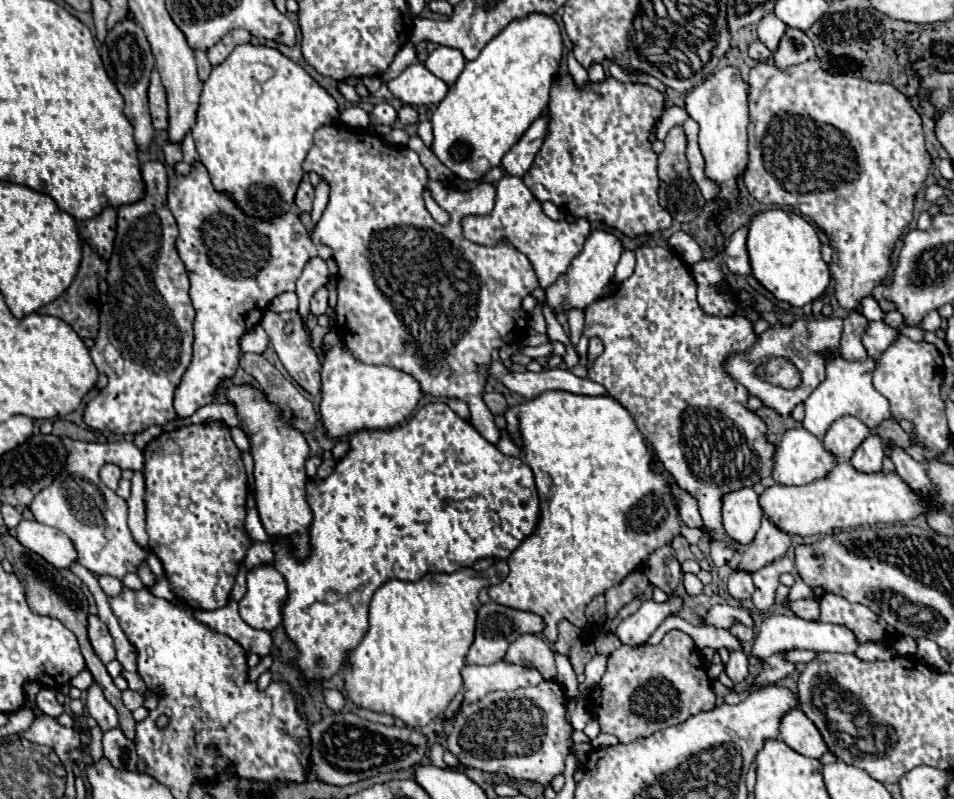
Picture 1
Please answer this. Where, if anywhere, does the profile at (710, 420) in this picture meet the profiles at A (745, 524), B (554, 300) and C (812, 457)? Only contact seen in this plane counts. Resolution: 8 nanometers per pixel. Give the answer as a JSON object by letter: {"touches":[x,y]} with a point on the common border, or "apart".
{"A":{"touches":[721,508]},"B":{"touches":[593,301]},"C":{"touches":[772,460]}}

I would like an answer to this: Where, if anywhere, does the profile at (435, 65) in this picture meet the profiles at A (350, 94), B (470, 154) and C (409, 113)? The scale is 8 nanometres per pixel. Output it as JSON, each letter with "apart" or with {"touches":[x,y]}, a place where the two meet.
{"A":"apart","B":{"touches":[459,74]},"C":"apart"}

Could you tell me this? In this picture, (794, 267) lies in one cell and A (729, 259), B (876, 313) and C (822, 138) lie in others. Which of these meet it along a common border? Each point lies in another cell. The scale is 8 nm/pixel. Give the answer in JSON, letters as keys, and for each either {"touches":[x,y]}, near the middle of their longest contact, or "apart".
{"A":{"touches":[747,249]},"B":"apart","C":{"touches":[791,208]}}

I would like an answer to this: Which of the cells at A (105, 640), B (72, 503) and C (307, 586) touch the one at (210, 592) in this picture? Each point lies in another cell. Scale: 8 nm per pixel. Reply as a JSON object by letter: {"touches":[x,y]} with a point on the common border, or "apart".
{"A":"apart","B":{"touches":[143,460]},"C":"apart"}

